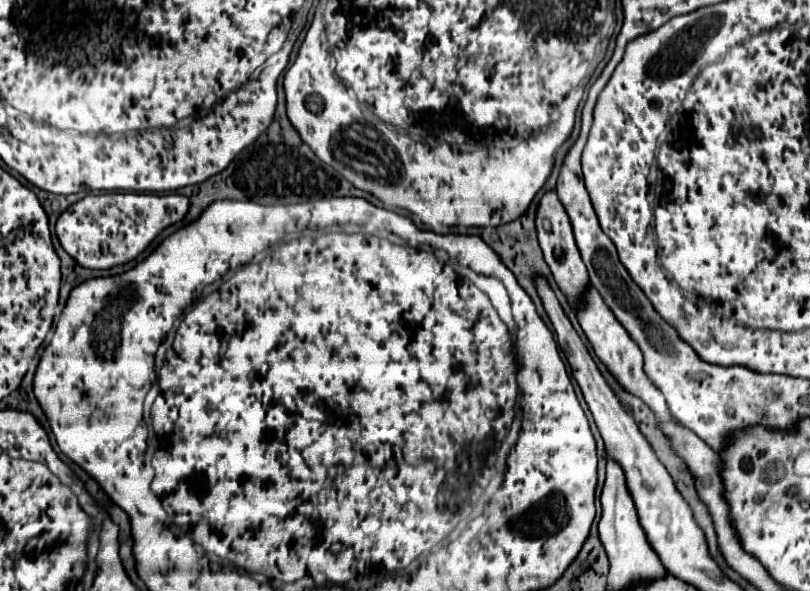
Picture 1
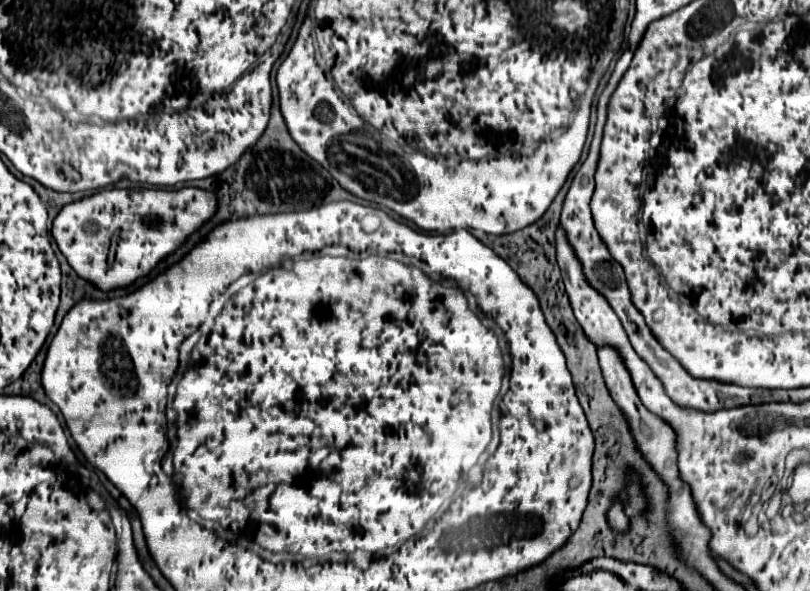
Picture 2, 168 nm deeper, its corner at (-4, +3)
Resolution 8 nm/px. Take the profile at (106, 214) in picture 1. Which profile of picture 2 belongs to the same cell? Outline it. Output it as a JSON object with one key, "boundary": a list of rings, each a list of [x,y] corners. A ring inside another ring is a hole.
{"boundary":[[[184,187],[178,191],[164,189],[102,189],[90,197],[64,205],[56,215],[50,235],[54,237],[58,249],[68,259],[70,267],[84,281],[92,283],[102,291],[124,289],[132,285],[136,279],[148,275],[160,261],[164,261],[170,253],[174,253],[186,239],[196,233],[214,213],[218,211],[218,197],[212,191],[204,191],[198,187]]]}

